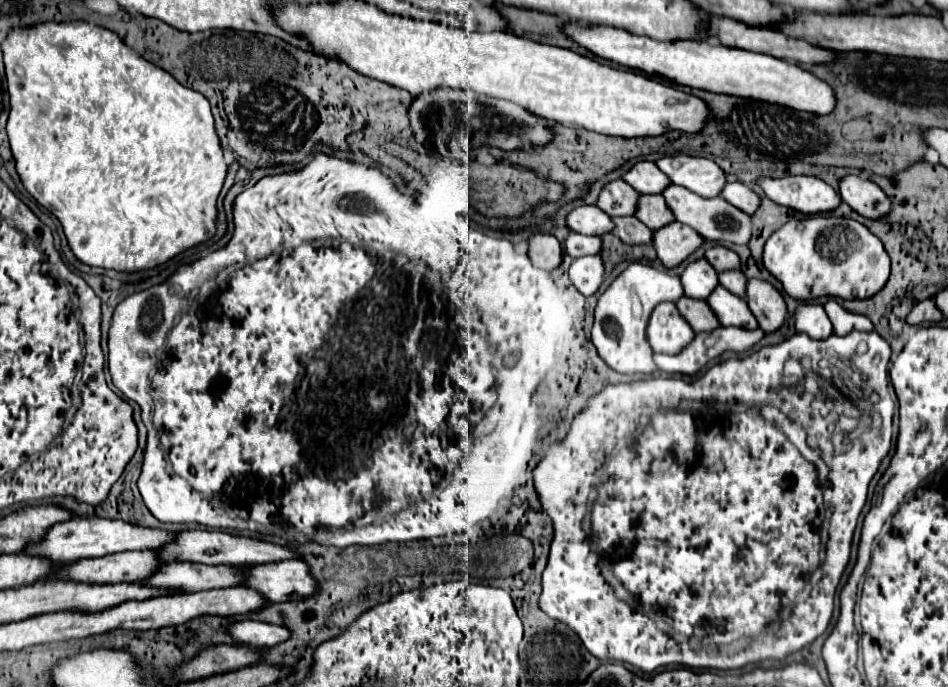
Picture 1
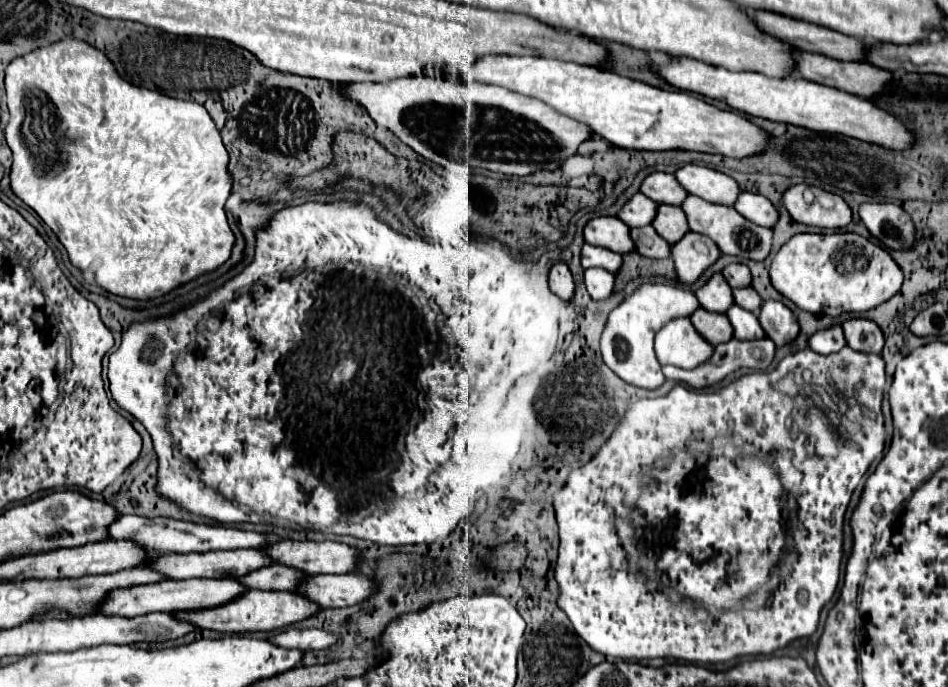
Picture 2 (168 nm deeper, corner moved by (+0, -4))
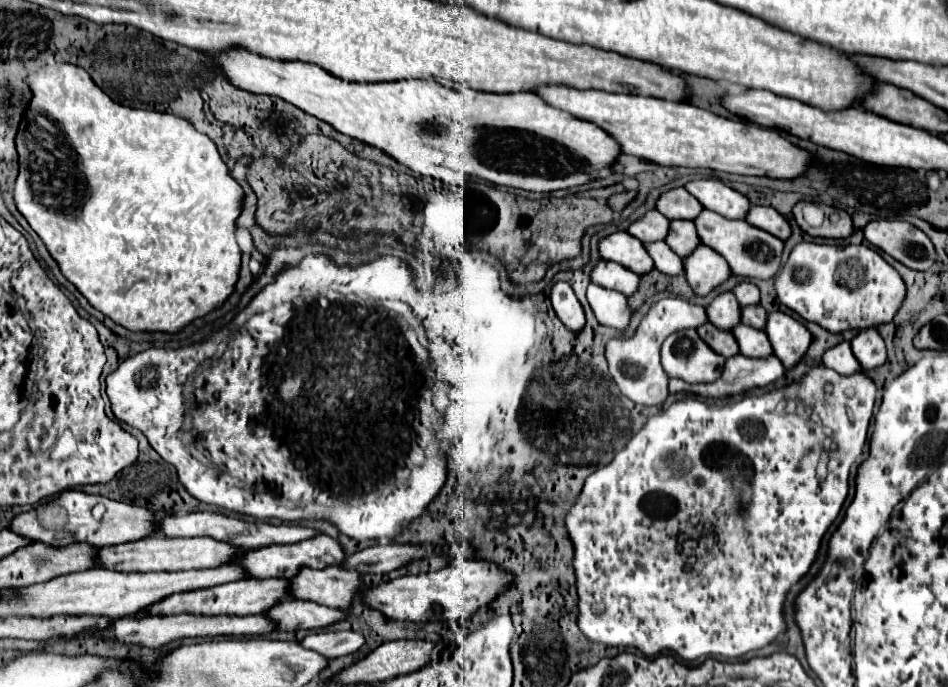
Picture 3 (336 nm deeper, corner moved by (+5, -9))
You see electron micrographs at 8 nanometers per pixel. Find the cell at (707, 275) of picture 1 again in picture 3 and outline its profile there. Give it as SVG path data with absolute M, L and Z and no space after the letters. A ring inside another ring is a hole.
M724 292L706 306L706 314L716 328L732 330L740 322L740 304L732 292Z

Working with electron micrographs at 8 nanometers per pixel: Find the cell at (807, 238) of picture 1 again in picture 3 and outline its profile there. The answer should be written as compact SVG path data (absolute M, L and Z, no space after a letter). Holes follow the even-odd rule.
M800 242L792 248L788 262L782 270L774 276L774 290L778 300L800 314L808 322L816 322L828 332L844 332L844 330L864 330L884 322L890 322L898 312L898 306L904 300L906 286L900 280L900 274L872 248L868 246L830 246L830 244L814 244L814 242Z

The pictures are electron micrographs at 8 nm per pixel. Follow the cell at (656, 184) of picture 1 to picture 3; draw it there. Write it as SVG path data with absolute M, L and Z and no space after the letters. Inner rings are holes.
M672 188L658 198L656 210L662 212L668 220L694 220L698 216L698 210L702 210L702 204L692 194L688 194L686 188Z

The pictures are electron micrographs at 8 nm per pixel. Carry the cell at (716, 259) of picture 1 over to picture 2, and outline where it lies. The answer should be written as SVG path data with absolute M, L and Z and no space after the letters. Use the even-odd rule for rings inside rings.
M741 263L727 265L725 271L723 271L723 277L727 279L727 283L733 289L741 289L741 287L749 287L751 285L751 273L749 273L747 265L741 265Z

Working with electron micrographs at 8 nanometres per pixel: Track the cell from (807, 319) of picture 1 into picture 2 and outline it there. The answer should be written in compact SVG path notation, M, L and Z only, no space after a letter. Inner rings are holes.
M841 325L829 327L825 331L819 331L815 335L811 335L809 339L809 347L821 355L829 355L829 353L837 353L839 349L843 349L847 345L845 337L843 337L843 329Z

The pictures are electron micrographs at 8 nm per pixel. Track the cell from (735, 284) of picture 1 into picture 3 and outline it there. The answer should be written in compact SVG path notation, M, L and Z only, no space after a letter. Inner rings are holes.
M760 304L742 306L742 324L746 324L746 326L762 330L764 324L766 324L766 316L768 316L768 312Z

